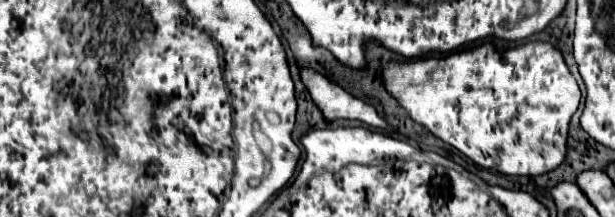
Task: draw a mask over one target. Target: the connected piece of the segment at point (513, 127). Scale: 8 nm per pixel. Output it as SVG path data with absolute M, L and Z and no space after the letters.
M527 42L503 52L495 50L493 44L483 44L445 58L387 62L383 82L415 122L429 128L431 134L463 152L475 164L505 176L537 176L555 170L563 162L569 120L581 98L561 52L547 42Z

